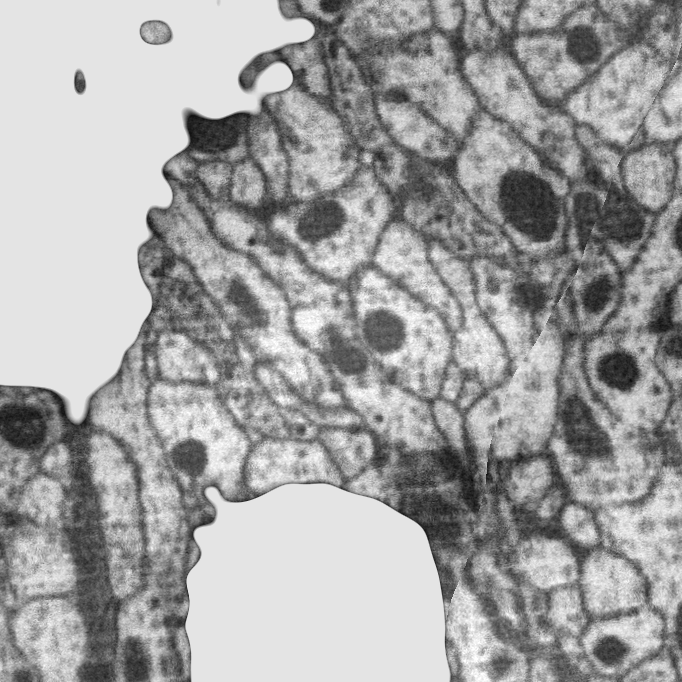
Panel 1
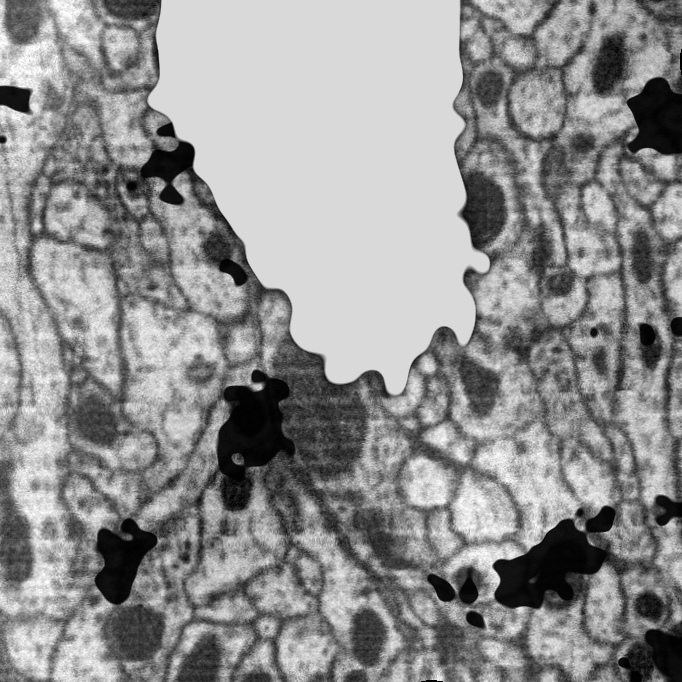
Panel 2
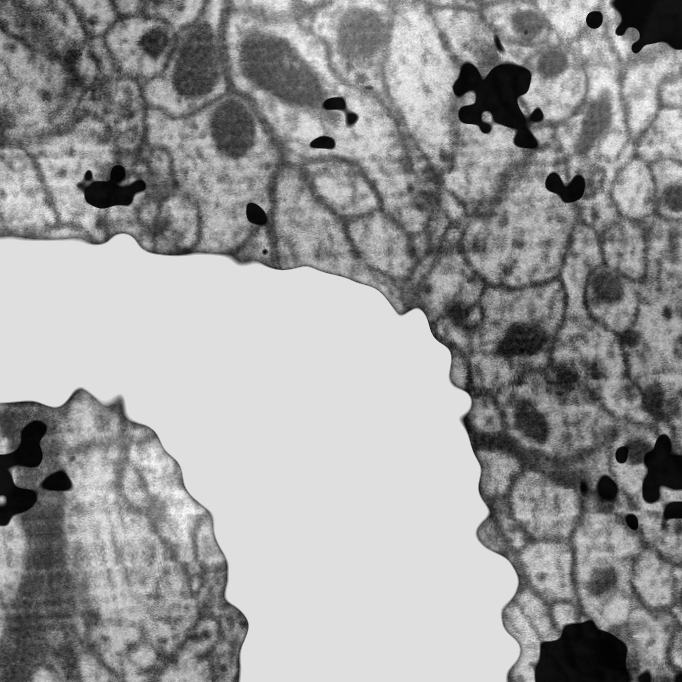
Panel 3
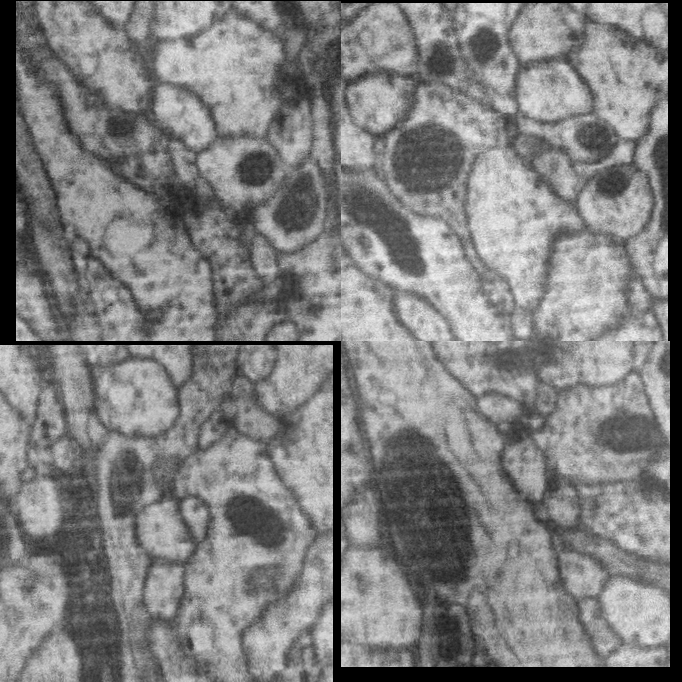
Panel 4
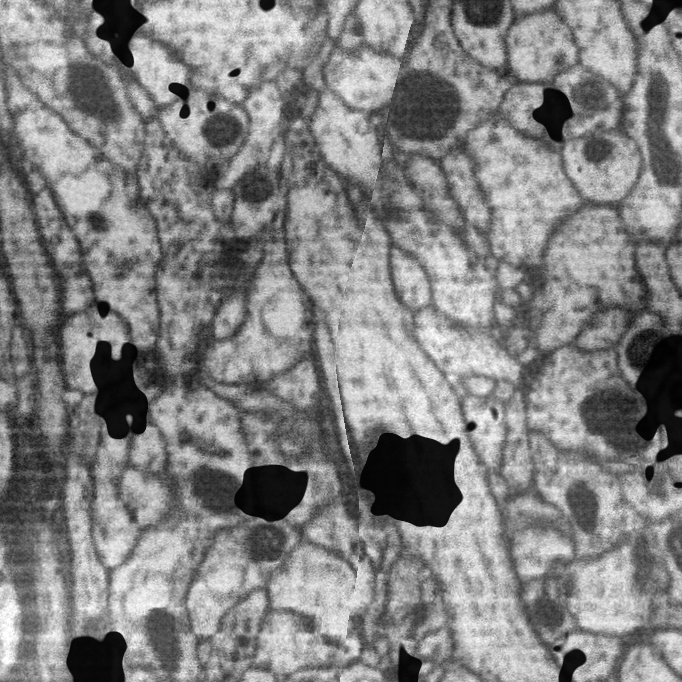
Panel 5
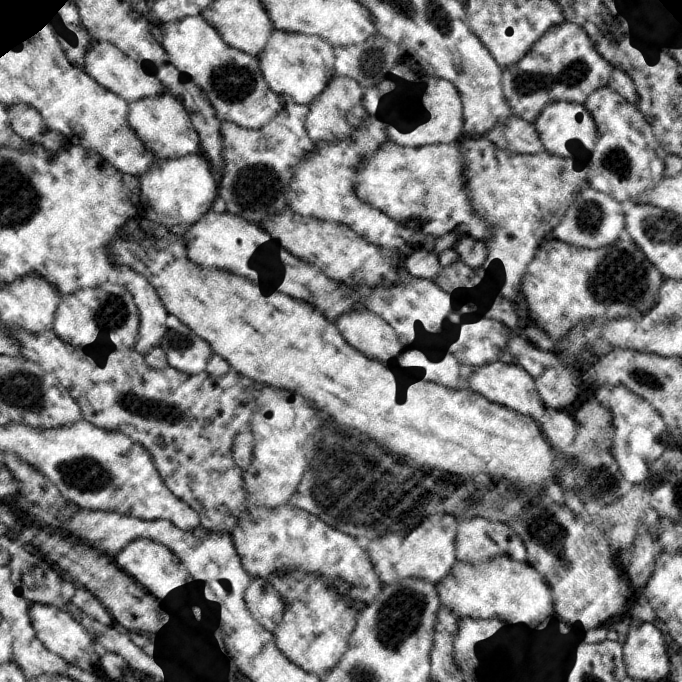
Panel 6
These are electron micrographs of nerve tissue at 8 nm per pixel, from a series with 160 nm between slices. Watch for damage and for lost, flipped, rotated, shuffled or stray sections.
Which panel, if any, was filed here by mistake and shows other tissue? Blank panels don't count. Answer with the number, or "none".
none

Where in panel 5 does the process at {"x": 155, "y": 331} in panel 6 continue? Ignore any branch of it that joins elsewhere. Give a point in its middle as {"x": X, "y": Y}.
{"x": 263, "y": 104}

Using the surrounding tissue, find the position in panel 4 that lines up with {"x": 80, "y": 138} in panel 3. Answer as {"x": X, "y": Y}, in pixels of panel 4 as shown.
{"x": 181, "y": 264}

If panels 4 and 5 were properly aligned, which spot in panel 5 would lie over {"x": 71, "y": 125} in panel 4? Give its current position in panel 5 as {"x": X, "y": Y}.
{"x": 37, "y": 70}

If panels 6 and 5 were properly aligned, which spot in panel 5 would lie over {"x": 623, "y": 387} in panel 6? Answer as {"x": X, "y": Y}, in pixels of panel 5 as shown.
{"x": 559, "y": 503}

